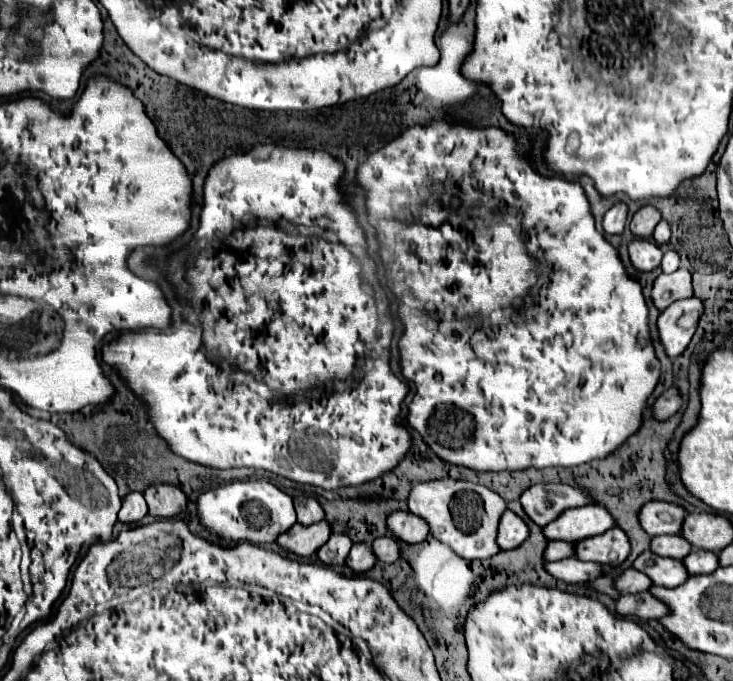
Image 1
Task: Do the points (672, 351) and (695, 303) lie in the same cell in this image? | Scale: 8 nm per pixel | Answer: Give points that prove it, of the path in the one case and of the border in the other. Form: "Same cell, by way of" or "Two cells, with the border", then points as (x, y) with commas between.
Same cell, by way of (671, 329), (676, 307)

